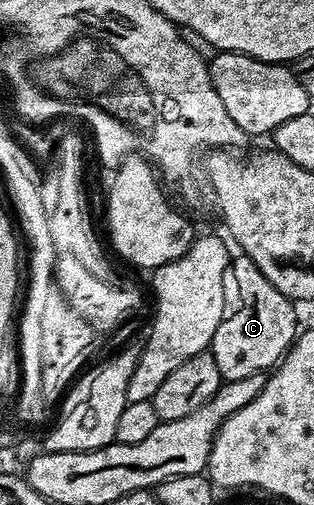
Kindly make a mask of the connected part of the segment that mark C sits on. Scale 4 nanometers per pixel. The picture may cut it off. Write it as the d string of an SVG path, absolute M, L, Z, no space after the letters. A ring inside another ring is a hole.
M237 255L230 264L231 279L236 279L240 305L225 315L210 345L210 353L225 381L259 376L275 369L292 347L297 335L293 301L283 296L254 266L249 256Z

